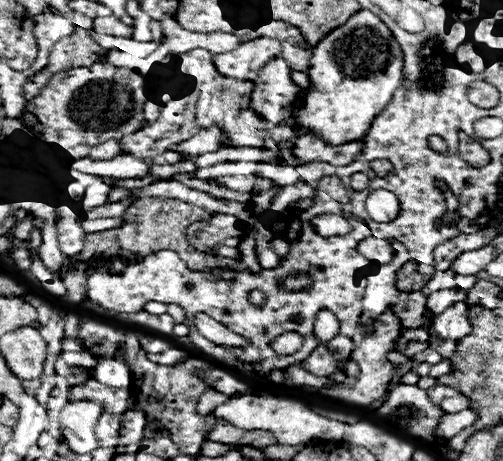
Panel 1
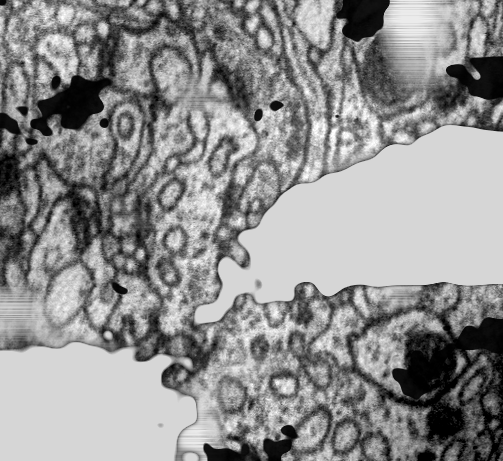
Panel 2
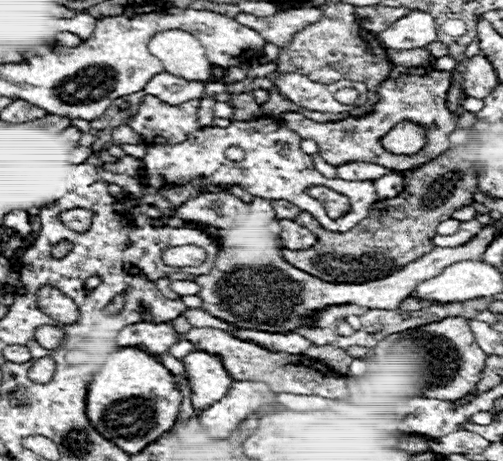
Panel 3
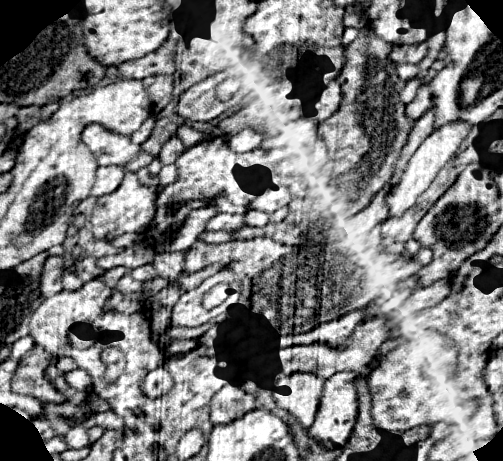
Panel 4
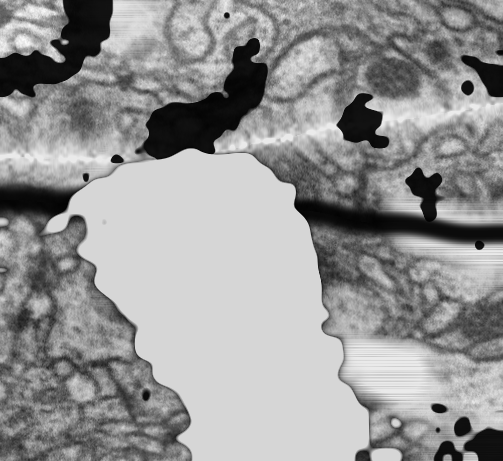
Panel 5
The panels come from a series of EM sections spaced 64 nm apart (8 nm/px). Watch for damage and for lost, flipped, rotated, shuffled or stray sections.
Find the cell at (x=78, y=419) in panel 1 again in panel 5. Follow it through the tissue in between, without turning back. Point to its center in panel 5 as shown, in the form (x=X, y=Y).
(x=80, y=387)

